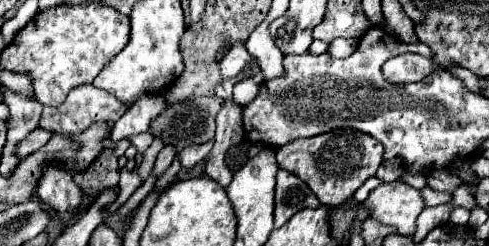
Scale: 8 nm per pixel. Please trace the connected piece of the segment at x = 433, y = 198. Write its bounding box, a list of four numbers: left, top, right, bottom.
[420,185,452,205]

